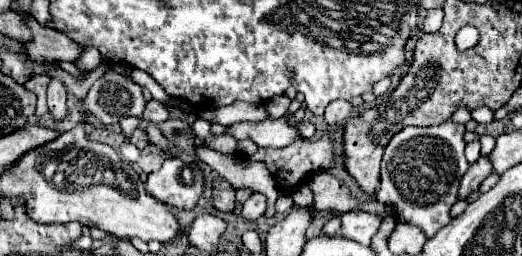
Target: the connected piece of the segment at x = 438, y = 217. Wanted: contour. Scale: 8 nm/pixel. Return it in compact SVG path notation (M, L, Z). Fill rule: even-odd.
M446 121L434 127L402 129L386 145L376 199L384 205L392 205L396 217L404 217L404 221L412 221L412 225L424 229L426 237L434 237L438 229L452 221L450 207L458 201L456 189L460 185L460 177L468 169L468 161L464 157L466 143L462 135L464 125Z

